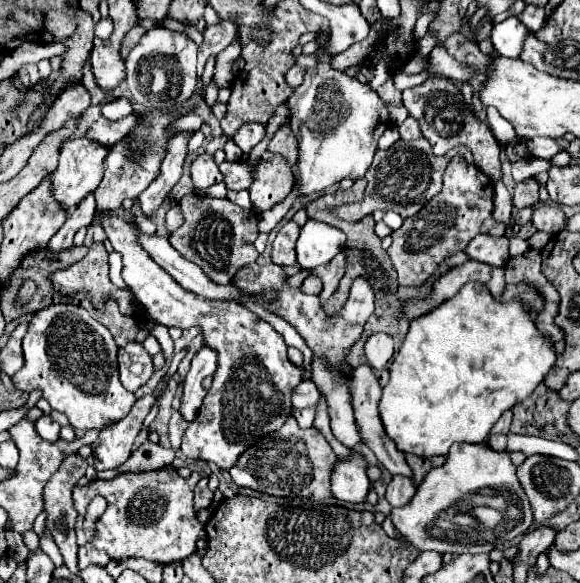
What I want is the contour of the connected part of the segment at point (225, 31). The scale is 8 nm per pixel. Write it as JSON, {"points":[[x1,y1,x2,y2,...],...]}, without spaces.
{"points":[[224,21,220,25,212,25,204,31,204,43,198,49,198,85,196,91,202,95,202,71,204,63,212,53,226,49,236,39,236,27,232,21]]}

